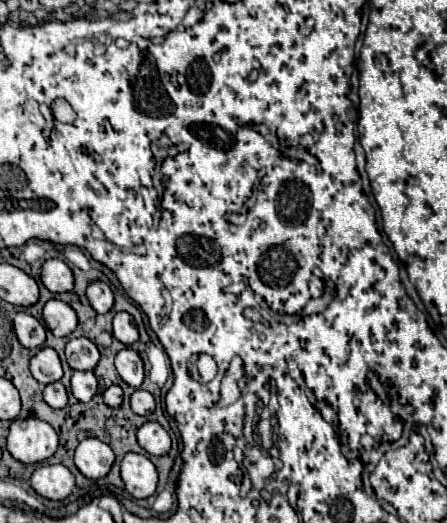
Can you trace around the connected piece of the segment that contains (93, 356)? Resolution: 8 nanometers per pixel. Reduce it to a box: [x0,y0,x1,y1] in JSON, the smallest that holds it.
[64,337,100,371]

